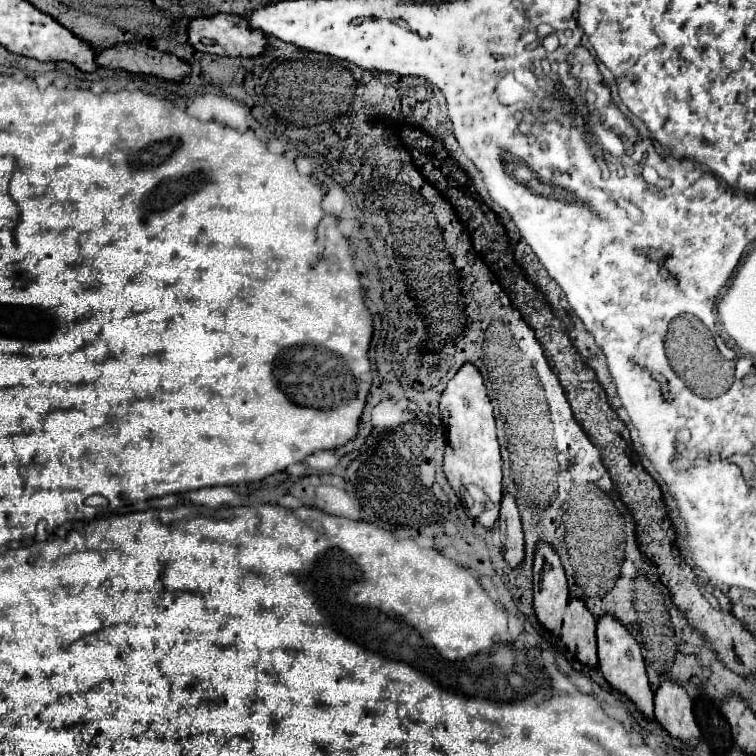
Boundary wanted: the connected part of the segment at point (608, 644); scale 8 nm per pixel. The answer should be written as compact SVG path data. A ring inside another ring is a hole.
M605 613L597 619L597 645L599 645L599 669L603 677L615 689L625 693L637 705L637 709L651 719L653 717L653 691L649 687L647 673L645 673L645 661L643 661L641 647L635 641L635 637L627 631L623 623L619 623L619 619Z

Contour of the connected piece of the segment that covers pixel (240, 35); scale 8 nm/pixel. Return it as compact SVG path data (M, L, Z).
M217 13L213 17L195 17L189 21L189 45L211 55L259 55L265 49L261 31L251 29L243 17Z

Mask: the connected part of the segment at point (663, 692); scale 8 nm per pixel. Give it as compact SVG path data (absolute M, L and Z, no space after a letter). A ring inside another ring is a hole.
M665 677L655 691L655 719L669 735L679 737L689 745L699 741L701 731L695 723L693 701L683 685L671 677Z

